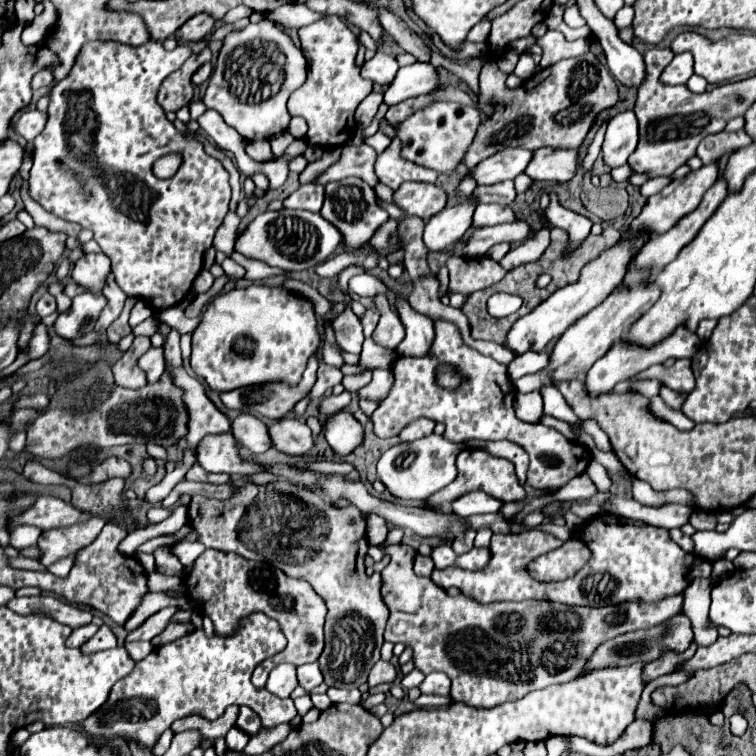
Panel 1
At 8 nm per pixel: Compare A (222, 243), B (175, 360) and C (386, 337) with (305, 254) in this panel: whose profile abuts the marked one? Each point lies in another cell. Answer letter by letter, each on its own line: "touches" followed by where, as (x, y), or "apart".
A: touches (234, 241)
B: apart
C: apart

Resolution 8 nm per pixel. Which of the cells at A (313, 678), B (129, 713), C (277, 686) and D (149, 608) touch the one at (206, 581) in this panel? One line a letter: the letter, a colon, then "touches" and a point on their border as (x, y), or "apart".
A: touches (307, 662)
B: touches (269, 656)
C: touches (275, 667)
D: touches (190, 601)

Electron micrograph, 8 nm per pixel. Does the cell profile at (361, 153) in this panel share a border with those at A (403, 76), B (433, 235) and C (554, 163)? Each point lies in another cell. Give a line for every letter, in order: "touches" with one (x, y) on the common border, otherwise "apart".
A: apart
B: apart
C: apart

